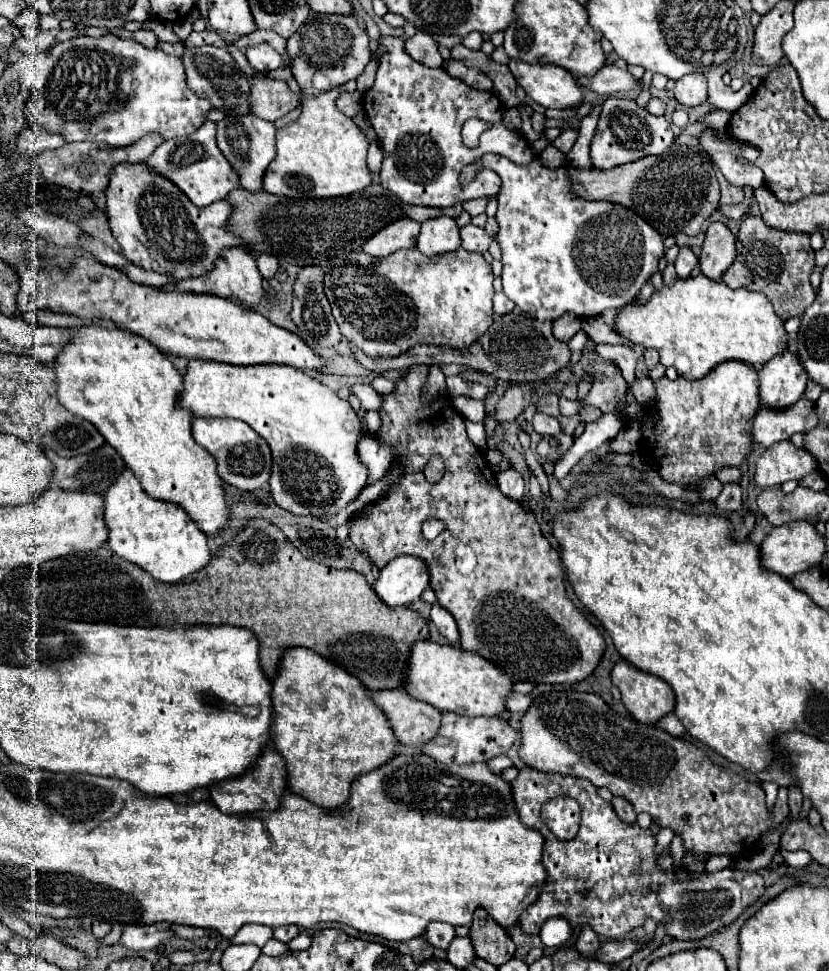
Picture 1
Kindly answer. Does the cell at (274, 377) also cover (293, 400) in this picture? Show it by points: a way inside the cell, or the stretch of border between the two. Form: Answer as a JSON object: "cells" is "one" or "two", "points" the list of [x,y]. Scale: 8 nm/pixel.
{"cells":"one","points":[[291,387]]}

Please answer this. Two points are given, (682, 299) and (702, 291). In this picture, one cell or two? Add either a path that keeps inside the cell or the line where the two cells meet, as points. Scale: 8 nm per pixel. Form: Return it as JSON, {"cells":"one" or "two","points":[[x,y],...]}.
{"cells":"one","points":[[693,292]]}

